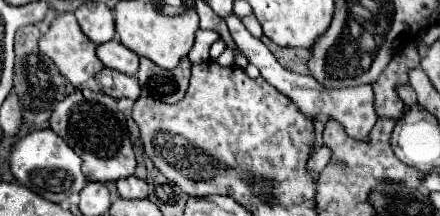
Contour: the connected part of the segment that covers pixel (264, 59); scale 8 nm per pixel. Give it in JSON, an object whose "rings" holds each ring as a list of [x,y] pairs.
{"rings":[[[228,17],[226,19],[226,25],[230,29],[230,35],[236,43],[236,47],[245,55],[248,59],[248,63],[256,65],[262,77],[272,83],[280,93],[292,97],[292,101],[308,115],[308,117],[316,117],[318,113],[322,115],[328,115],[328,117],[334,117],[338,123],[342,123],[346,127],[346,133],[354,139],[366,139],[372,125],[376,123],[376,111],[374,111],[374,93],[372,93],[372,85],[360,85],[360,87],[342,87],[342,89],[324,89],[318,81],[312,79],[312,75],[298,75],[298,73],[292,73],[288,69],[284,69],[276,57],[268,51],[268,47],[252,37],[246,27],[240,23],[238,17]]]}

